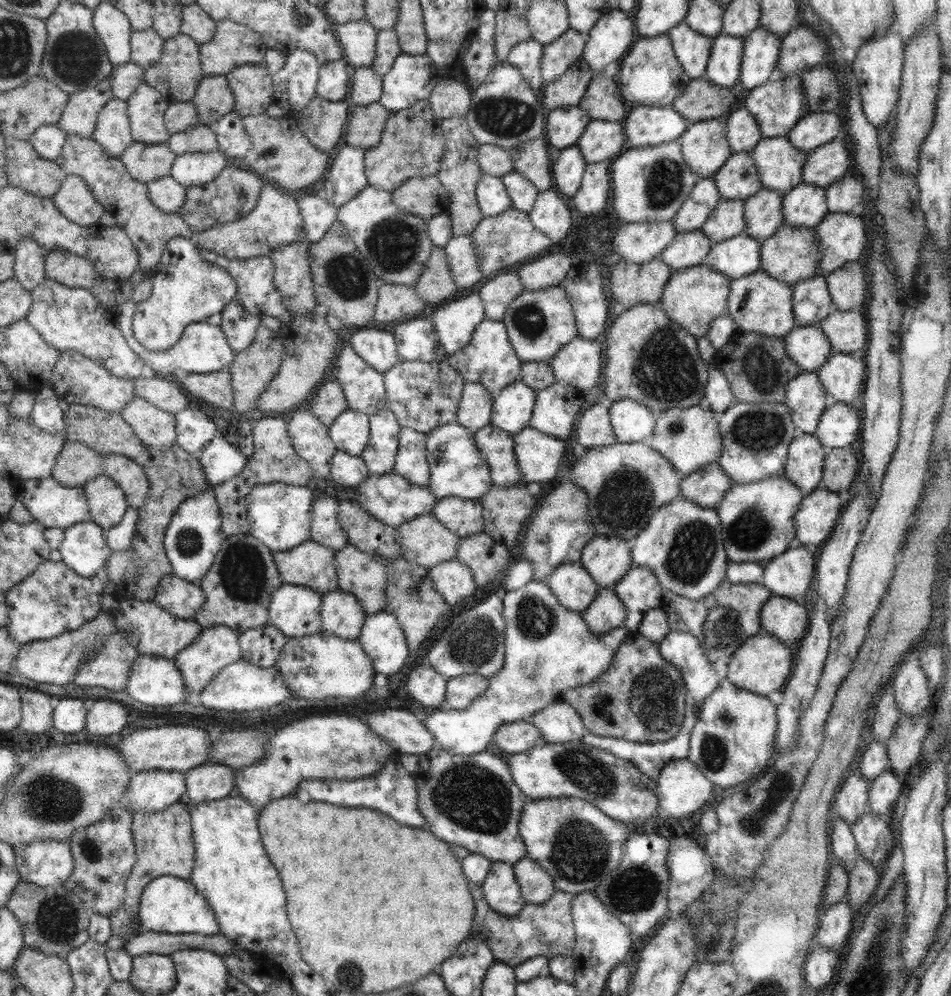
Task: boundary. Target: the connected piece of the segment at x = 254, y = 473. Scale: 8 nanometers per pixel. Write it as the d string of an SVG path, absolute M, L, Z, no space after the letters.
M278 416L274 418L262 418L256 422L252 428L250 444L254 442L254 456L252 460L247 460L242 472L226 482L213 486L215 497L222 515L222 528L224 534L238 535L248 534L248 493L256 485L264 483L288 483L300 486L307 486L308 482L314 478L310 466L296 454L292 442L287 436L288 424Z

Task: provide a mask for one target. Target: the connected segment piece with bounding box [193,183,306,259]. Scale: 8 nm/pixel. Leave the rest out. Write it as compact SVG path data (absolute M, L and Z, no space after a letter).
M267 184L262 185L256 207L244 218L231 223L217 224L212 228L194 232L197 248L204 247L229 259L247 259L255 256L270 256L270 253L285 244L305 242L305 224L298 208L297 194L282 193Z

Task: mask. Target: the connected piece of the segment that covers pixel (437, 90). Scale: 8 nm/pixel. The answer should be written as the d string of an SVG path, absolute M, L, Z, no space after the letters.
M442 80L434 86L429 97L435 116L447 119L454 115L466 116L470 110L472 91L460 80Z

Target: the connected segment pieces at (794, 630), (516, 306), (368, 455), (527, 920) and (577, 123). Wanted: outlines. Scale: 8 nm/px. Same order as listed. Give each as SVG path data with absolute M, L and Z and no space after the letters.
M772 594L762 605L760 624L763 631L776 636L780 642L791 645L807 632L808 613L798 601Z
M560 286L523 291L507 307L502 322L510 344L521 362L548 364L565 344L579 336L571 305Z
M384 407L369 416L369 442L359 454L370 474L392 473L397 460L401 426L398 419Z
M473 888L470 894L476 910L470 936L484 941L493 952L496 961L515 967L536 956L549 959L556 955L570 957L574 954L576 934L571 914L573 895L569 892L556 890L543 904L527 903L518 915L512 917L504 917L493 912L487 906L481 888Z
M578 106L555 108L547 112L545 140L558 150L576 145L591 120L590 115Z

